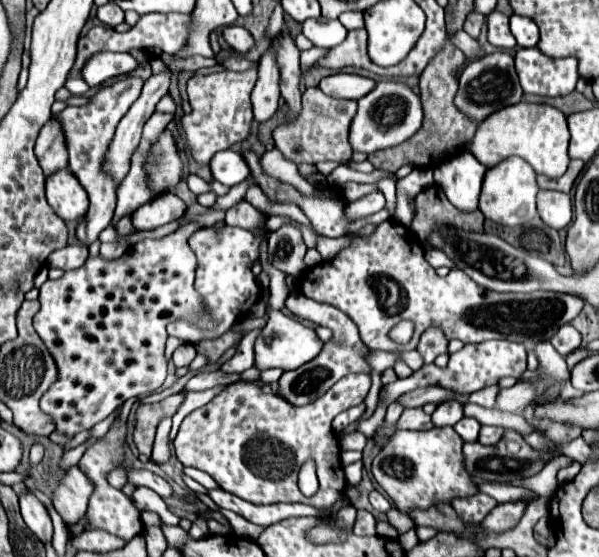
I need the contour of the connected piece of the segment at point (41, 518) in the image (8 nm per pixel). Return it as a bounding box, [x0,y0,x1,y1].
[19,489,53,541]

